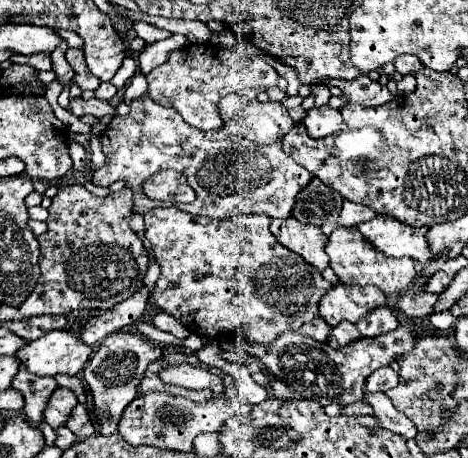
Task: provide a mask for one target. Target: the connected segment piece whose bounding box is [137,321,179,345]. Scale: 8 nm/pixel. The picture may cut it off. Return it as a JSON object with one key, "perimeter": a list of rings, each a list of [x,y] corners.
{"perimeter":[[[139,321],[137,323],[137,331],[149,339],[149,341],[155,341],[155,343],[167,343],[167,345],[175,345],[179,339],[175,339],[171,333],[165,333],[161,329],[157,329],[151,321]]]}

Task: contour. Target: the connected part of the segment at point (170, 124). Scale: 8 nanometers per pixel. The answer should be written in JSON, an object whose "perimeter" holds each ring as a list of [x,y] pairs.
{"perimeter":[[[237,93],[227,95],[219,103],[223,129],[215,131],[199,131],[187,125],[175,109],[161,107],[147,95],[131,101],[129,107],[129,115],[113,117],[101,133],[101,147],[107,159],[91,181],[99,187],[125,181],[133,191],[133,213],[143,215],[161,205],[159,201],[149,201],[141,185],[153,173],[169,167],[183,173],[197,193],[197,201],[181,205],[181,209],[219,221],[255,213],[287,219],[291,217],[295,195],[313,179],[305,167],[281,151],[281,139],[293,127],[293,119],[281,103],[261,103]]]}

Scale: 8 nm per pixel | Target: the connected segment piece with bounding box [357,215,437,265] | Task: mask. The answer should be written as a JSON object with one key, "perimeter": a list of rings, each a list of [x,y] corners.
{"perimeter":[[[377,215],[371,221],[359,225],[357,229],[375,249],[385,253],[387,257],[411,257],[423,265],[437,257],[427,245],[427,229],[423,227],[415,229],[403,225],[393,217]]]}

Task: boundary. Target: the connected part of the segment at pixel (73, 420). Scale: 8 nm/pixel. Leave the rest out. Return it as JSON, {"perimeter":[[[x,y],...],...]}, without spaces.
{"perimeter":[[[81,403],[75,405],[75,409],[71,411],[69,421],[67,421],[65,425],[75,433],[75,437],[77,437],[79,441],[85,439],[85,437],[91,437],[91,435],[95,433],[95,425],[91,423],[91,419],[89,419],[89,415],[87,415],[87,409],[85,409],[85,405],[81,405]]]}

